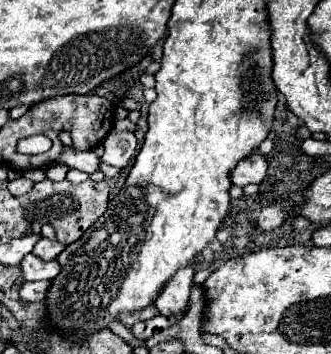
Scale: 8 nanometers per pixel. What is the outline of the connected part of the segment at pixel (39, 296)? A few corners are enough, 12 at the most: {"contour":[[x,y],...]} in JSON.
{"contour":[[51,280],[25,282],[23,302],[45,300]]}

